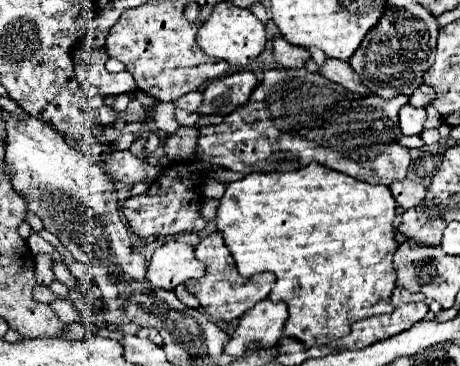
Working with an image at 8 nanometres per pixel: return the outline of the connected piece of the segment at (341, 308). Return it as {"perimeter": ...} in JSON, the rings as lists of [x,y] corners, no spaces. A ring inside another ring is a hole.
{"perimeter":[[[310,162],[306,168],[298,168],[298,170],[290,170],[290,172],[252,172],[248,176],[244,176],[242,180],[230,182],[226,186],[224,196],[220,198],[220,206],[216,210],[216,228],[218,232],[222,232],[224,236],[224,244],[230,250],[230,254],[234,256],[236,268],[238,272],[248,278],[254,276],[258,272],[274,272],[276,274],[276,284],[270,292],[272,300],[284,300],[288,304],[288,320],[284,326],[284,336],[288,338],[298,338],[306,344],[306,348],[314,346],[314,344],[324,344],[328,340],[316,340],[316,338],[342,338],[350,332],[350,324],[362,318],[370,318],[370,316],[378,316],[378,314],[390,314],[394,308],[390,306],[390,294],[394,290],[394,282],[396,282],[396,272],[392,268],[392,256],[398,248],[398,242],[394,238],[394,226],[392,220],[396,216],[394,212],[396,208],[396,200],[392,198],[390,190],[386,186],[376,186],[376,184],[366,184],[360,182],[348,174],[336,172],[332,168],[326,168],[318,162]]]}

